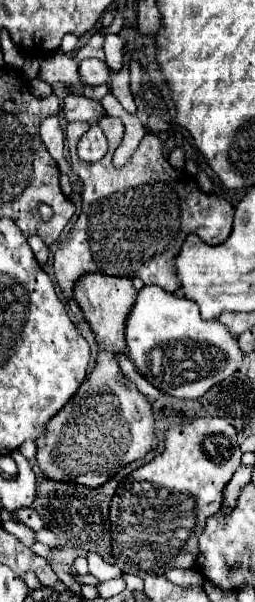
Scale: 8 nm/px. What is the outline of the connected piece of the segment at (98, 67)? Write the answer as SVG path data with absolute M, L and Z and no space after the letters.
M85 59L79 63L81 83L83 85L103 85L111 79L111 69L101 59Z

